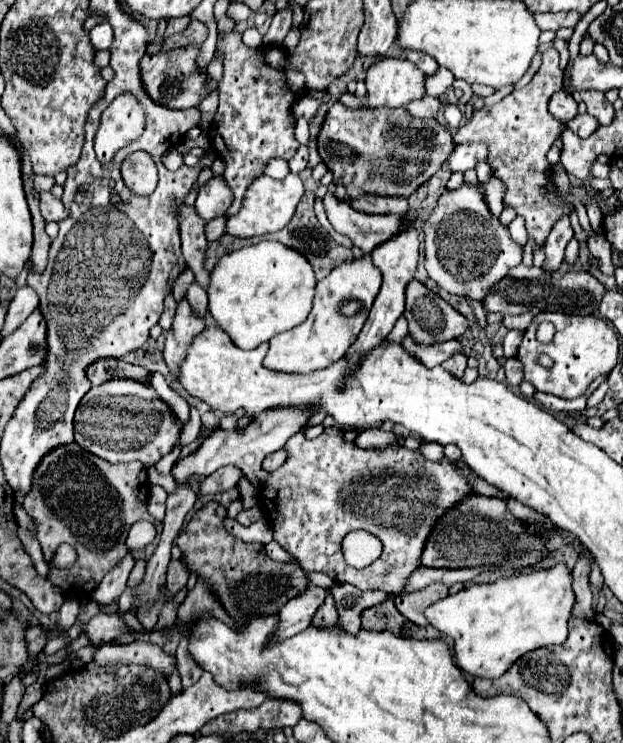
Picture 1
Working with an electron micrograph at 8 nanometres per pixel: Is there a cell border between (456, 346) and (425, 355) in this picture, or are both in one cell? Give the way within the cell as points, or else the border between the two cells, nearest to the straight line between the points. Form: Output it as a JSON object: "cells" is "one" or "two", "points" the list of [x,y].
{"cells":"one","points":[[436,350]]}

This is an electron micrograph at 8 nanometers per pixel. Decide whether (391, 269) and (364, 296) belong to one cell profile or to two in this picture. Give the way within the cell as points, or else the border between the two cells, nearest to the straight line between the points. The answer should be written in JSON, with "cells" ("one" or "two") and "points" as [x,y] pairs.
{"cells":"two","points":[[358,335],[365,327],[367,316],[370,314],[370,309],[380,292],[383,281],[381,271],[374,267],[370,254]]}

